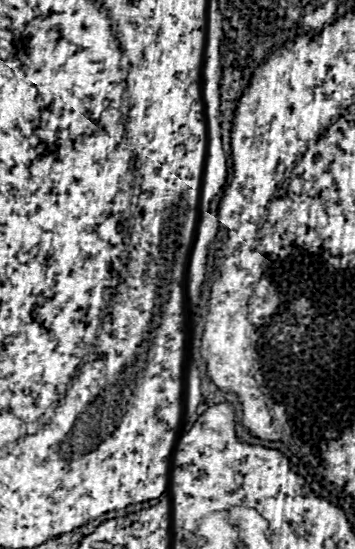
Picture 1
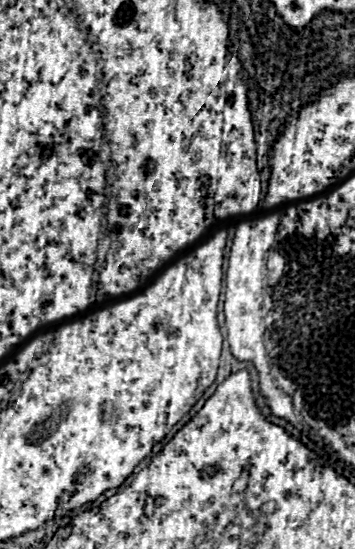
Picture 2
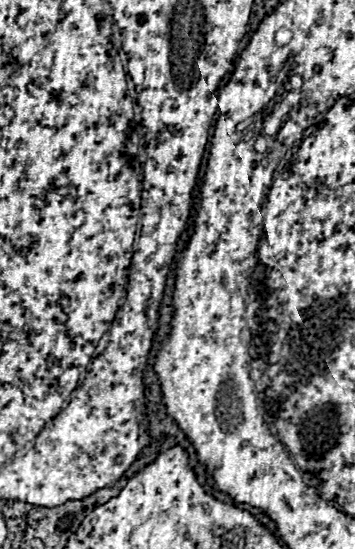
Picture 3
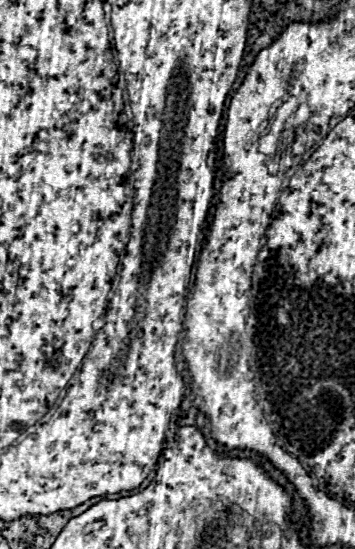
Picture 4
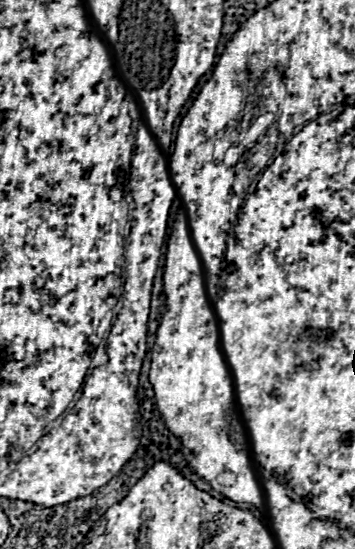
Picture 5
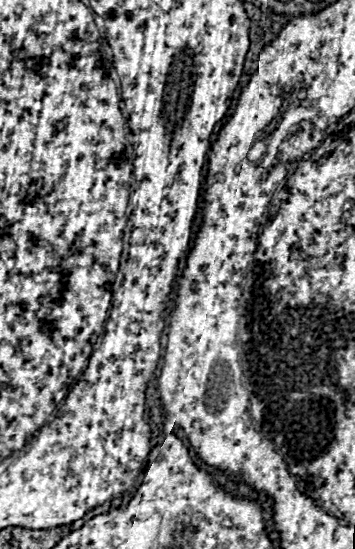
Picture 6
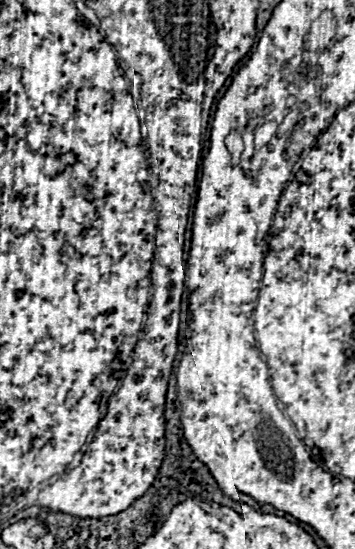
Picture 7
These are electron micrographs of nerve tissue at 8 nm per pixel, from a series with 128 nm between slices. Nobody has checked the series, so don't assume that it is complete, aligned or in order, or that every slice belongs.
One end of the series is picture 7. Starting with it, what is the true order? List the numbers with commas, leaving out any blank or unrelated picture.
7, 5, 3, 6, 4, 1, 2

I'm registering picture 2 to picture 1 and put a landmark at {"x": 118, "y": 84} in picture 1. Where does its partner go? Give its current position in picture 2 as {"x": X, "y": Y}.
{"x": 109, "y": 105}

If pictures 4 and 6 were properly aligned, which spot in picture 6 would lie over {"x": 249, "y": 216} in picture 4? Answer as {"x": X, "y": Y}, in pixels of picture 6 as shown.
{"x": 246, "y": 223}

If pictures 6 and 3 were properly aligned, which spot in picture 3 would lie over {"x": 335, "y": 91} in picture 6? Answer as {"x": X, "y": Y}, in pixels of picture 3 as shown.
{"x": 333, "y": 75}

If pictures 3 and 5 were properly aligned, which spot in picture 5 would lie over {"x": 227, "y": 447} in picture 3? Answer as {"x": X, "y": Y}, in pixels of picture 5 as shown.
{"x": 232, "y": 445}

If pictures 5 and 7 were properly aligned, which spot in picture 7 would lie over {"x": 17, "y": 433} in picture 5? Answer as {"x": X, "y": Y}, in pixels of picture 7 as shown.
{"x": 50, "y": 454}

